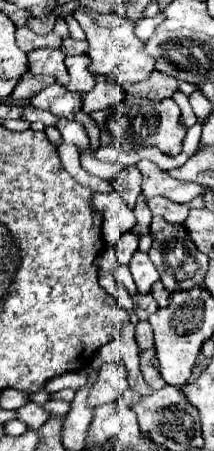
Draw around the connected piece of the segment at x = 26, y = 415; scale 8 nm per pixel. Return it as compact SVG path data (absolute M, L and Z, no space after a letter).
M30 402L30 406L22 406L18 408L18 418L28 426L28 428L40 428L50 414L36 402Z

